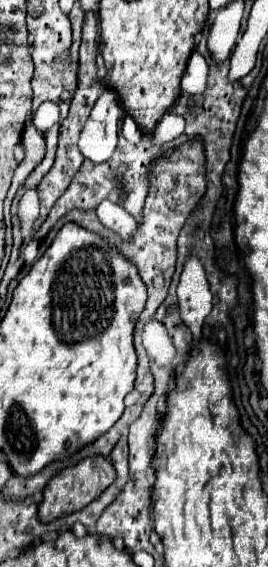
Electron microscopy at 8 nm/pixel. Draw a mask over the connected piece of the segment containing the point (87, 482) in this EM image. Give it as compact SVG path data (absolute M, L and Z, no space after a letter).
M85 457L75 467L67 467L59 471L51 481L47 483L43 491L43 501L39 505L39 519L43 523L49 523L61 515L73 513L89 505L93 499L97 499L111 483L115 481L115 467L111 465L109 457Z

